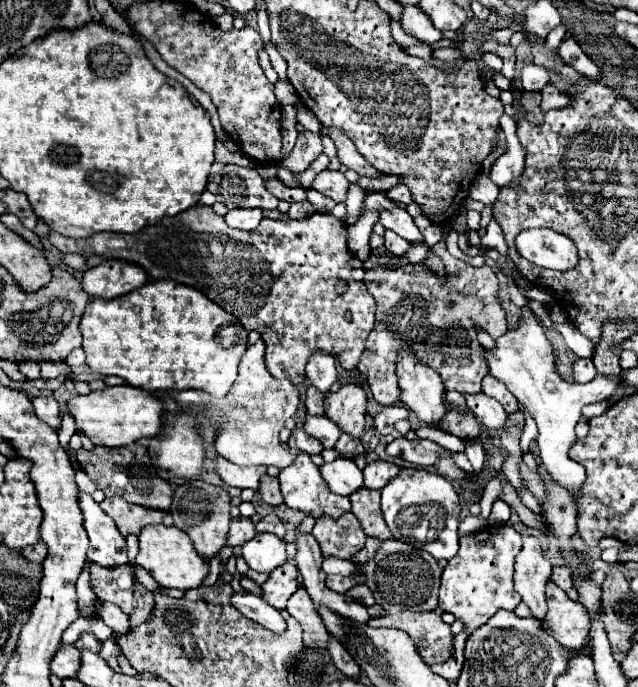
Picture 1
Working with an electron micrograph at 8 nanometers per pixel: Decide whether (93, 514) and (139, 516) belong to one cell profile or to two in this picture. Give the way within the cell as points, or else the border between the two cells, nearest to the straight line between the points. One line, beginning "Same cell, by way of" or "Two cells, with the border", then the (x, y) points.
Two cells, with the border (100, 502), (101, 509), (115, 521), (115, 525), (121, 532), (121, 535), (126, 537)

